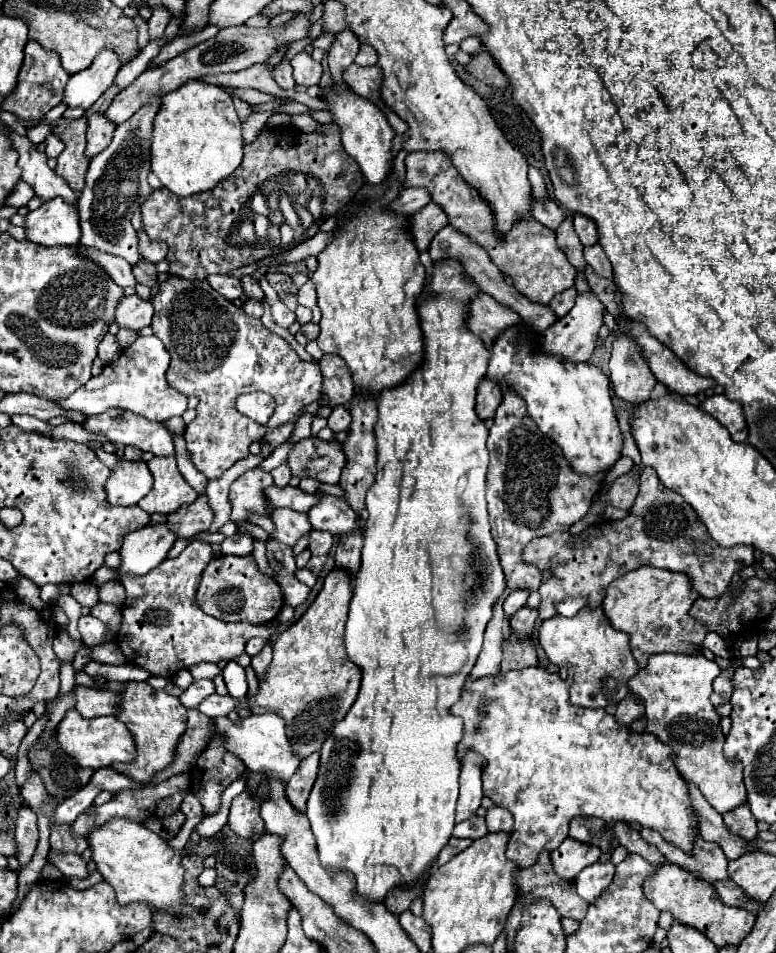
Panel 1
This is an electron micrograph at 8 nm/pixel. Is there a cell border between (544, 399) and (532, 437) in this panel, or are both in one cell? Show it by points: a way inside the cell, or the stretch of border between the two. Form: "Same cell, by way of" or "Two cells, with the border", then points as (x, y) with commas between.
Two cells, with the border (530, 421), (538, 425), (540, 432), (547, 439), (556, 443), (556, 446), (562, 450), (564, 458), (568, 461), (569, 467), (575, 472)

